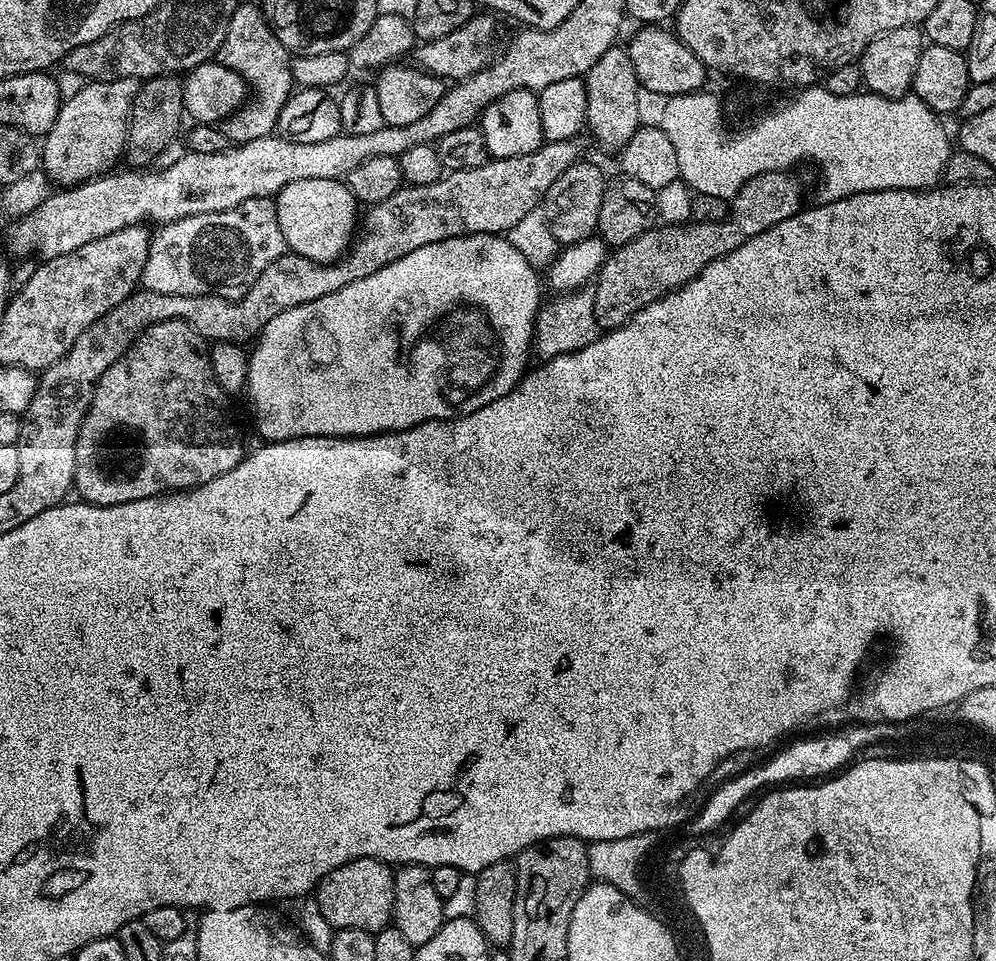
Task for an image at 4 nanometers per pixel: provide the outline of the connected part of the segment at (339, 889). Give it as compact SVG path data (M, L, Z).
M358 858L354 862L346 862L346 866L338 866L338 870L330 870L330 874L326 874L326 878L322 878L316 885L314 899L318 902L318 910L322 910L322 918L330 922L333 930L349 928L350 930L366 930L375 934L392 924L395 881L393 869L384 861Z

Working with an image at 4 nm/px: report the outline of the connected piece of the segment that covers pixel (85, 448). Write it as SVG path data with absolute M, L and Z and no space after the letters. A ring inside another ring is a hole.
M163 320L150 326L132 343L132 349L118 362L114 362L114 366L110 366L110 370L106 370L106 374L102 374L102 378L96 383L92 404L88 407L84 425L80 428L80 441L76 444L74 488L77 493L80 491L79 499L89 504L125 504L151 496L162 496L165 492L183 492L186 488L197 488L218 478L218 474L226 474L226 470L234 470L234 466L238 466L238 462L244 459L246 447L240 441L240 432L228 413L228 400L229 397L220 389L212 373L204 337L196 333L187 320Z

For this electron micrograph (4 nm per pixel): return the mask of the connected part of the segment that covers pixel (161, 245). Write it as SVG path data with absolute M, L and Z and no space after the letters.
M259 196L242 202L230 210L194 214L173 224L165 224L155 229L148 246L148 257L142 277L143 287L158 294L182 294L183 296L221 296L227 300L239 300L246 290L274 262L274 258L284 255L286 245L282 230L278 226L275 199Z

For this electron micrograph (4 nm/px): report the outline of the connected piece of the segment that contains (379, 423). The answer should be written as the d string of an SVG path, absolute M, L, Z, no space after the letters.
M487 232L473 236L459 236L458 238L446 238L442 242L430 242L430 246L422 246L422 250L414 250L414 254L406 254L406 258L398 258L398 262L390 262L390 266L382 266L382 270L370 274L370 278L358 278L358 282L350 282L350 286L342 286L342 290L334 290L334 294L326 294L326 298L318 298L318 302L306 302L306 306L294 306L294 310L282 310L282 314L278 314L278 318L270 318L270 322L255 341L256 349L251 349L248 357L246 397L248 396L253 410L256 411L257 430L264 435L263 439L268 442L297 440L303 436L377 436L380 432L401 432L431 420L456 420L460 416L469 416L482 410L482 406L490 406L490 402L510 394L510 390L514 390L514 386L529 367L528 356L530 357L532 352L532 331L536 328L536 316L542 307L540 276L536 272L539 271L530 262L526 262L526 258L522 258L522 254L518 254L518 250L514 250L514 246L503 235Z

